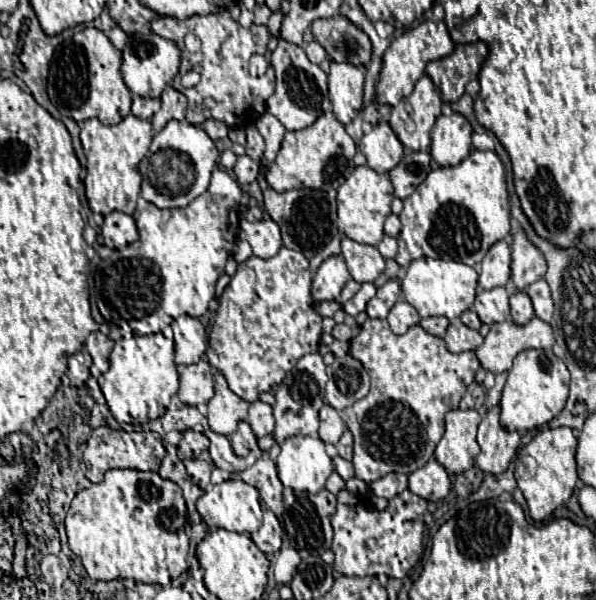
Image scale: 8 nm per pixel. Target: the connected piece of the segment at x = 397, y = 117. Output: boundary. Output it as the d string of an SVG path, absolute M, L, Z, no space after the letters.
M422 76L414 92L404 98L398 106L392 108L390 128L402 146L410 150L428 150L430 148L430 130L440 116L442 98L428 76Z

